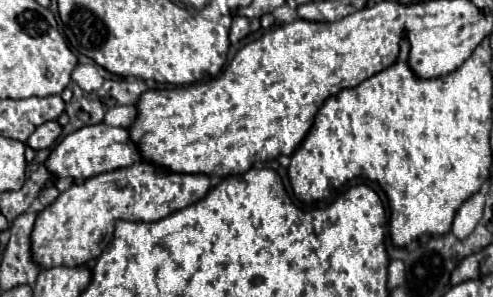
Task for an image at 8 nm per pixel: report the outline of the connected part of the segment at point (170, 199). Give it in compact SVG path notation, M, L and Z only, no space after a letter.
M145 160L97 174L83 184L71 184L69 190L37 214L33 226L33 260L41 268L91 264L99 258L101 250L105 250L109 238L113 238L117 220L157 222L171 212L201 200L209 188L209 178L203 174L161 172Z

